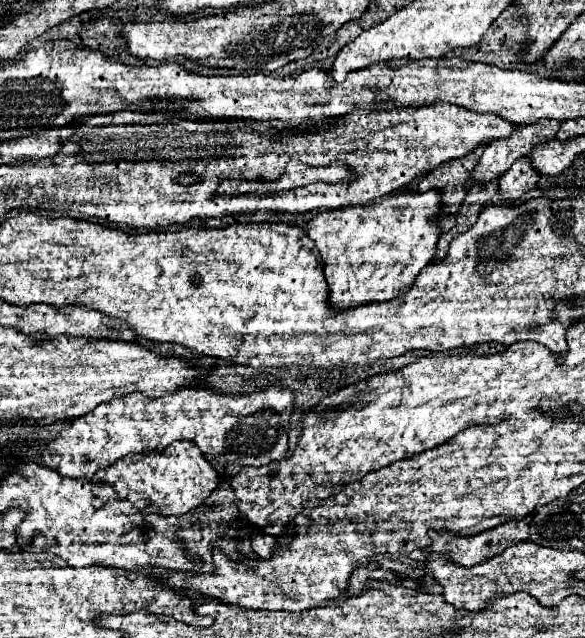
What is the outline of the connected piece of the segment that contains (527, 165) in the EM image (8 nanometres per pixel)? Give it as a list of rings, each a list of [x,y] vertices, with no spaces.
[[[525,155],[525,159],[517,159],[513,167],[499,179],[499,189],[501,189],[501,199],[503,201],[519,201],[523,195],[533,189],[539,181],[539,173],[533,167],[531,159]]]

